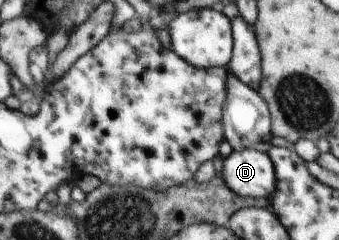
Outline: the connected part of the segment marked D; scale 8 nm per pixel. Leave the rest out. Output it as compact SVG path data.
M255 149L232 150L224 159L222 179L242 197L269 198L276 189L273 161L266 152Z

